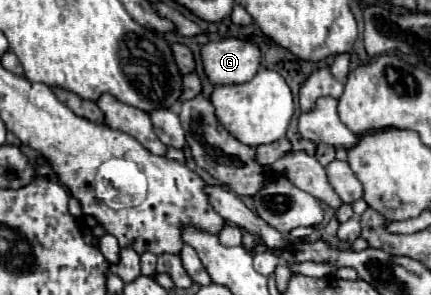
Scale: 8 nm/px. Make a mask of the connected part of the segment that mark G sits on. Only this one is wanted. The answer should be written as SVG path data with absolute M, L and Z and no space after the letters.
M225 37L221 41L209 41L201 49L201 59L211 83L247 83L261 65L261 51L251 41Z

